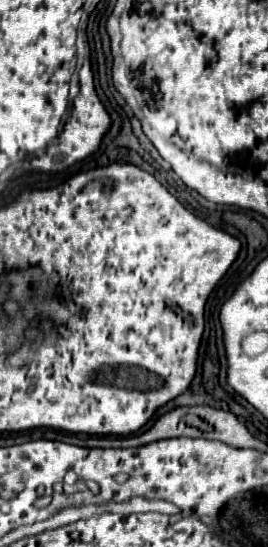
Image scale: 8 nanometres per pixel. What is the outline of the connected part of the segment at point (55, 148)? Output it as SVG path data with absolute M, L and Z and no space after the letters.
M89 59L83 62L78 74L80 95L74 99L74 109L72 109L72 113L68 117L68 123L64 125L64 131L60 133L58 141L54 145L50 145L42 155L38 155L36 161L30 161L30 169L32 171L40 171L40 173L60 173L60 171L66 171L76 161L82 161L82 159L94 155L100 149L102 137L112 127L112 119L110 119L106 107L102 105L102 101L100 101L100 97L96 93L94 75Z

